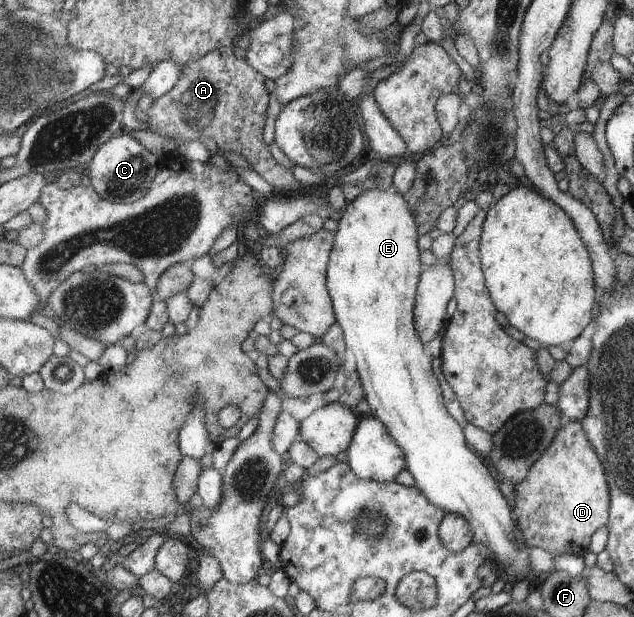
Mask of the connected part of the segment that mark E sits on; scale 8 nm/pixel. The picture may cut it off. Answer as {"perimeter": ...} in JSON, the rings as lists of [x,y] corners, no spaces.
{"perimeter":[[[370,189],[364,191],[362,195],[358,195],[354,201],[346,202],[346,208],[338,223],[339,226],[335,232],[335,244],[327,269],[328,289],[335,307],[336,319],[343,327],[344,337],[351,353],[351,364],[358,369],[358,375],[362,377],[364,391],[366,391],[366,400],[371,410],[370,415],[375,418],[380,418],[380,421],[383,421],[384,425],[387,425],[388,431],[390,431],[392,437],[394,437],[396,441],[400,443],[400,447],[404,449],[408,461],[407,470],[414,475],[416,486],[424,491],[424,495],[426,495],[434,505],[438,505],[440,509],[444,509],[446,514],[454,513],[454,515],[460,515],[460,517],[464,517],[464,519],[470,523],[470,527],[472,527],[472,531],[474,531],[473,543],[484,545],[486,549],[492,551],[490,558],[493,560],[495,568],[501,571],[504,576],[512,582],[530,579],[530,577],[532,577],[532,555],[530,555],[530,545],[524,543],[522,537],[520,537],[519,522],[516,521],[515,510],[512,509],[511,501],[508,501],[508,498],[504,497],[500,482],[494,477],[494,473],[490,471],[490,467],[482,461],[482,458],[476,453],[476,450],[474,450],[471,445],[468,445],[468,440],[464,433],[464,426],[460,425],[460,422],[457,422],[455,417],[452,417],[452,414],[448,411],[442,386],[440,385],[440,381],[436,379],[436,375],[434,375],[434,367],[432,367],[434,358],[428,353],[427,347],[424,345],[422,337],[420,337],[419,329],[416,329],[416,297],[419,295],[419,285],[423,276],[424,267],[421,261],[422,253],[420,247],[418,247],[419,225],[415,219],[415,214],[412,213],[412,207],[409,201],[404,194],[395,189]]]}

